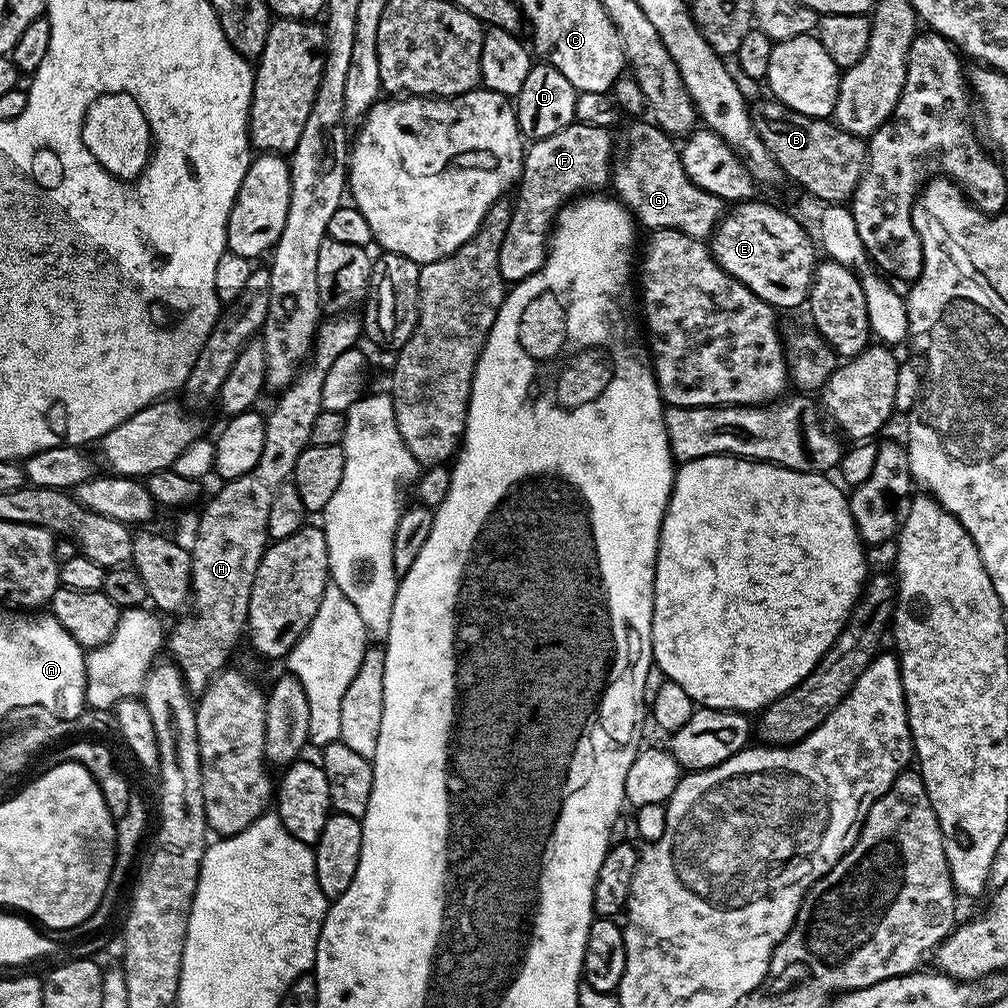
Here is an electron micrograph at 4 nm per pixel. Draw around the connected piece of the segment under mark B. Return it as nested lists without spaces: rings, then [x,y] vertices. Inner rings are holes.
[[[775,98],[764,99],[757,99],[751,105],[752,125],[756,128],[756,133],[762,138],[766,150],[770,150],[770,154],[779,166],[781,173],[787,179],[789,176],[794,183],[801,184],[810,195],[824,200],[820,202],[825,205],[844,204],[851,201],[852,192],[858,186],[864,168],[868,165],[867,143],[861,137],[842,130],[831,119],[816,120],[812,116],[798,114],[798,110],[790,110],[790,106],[781,104]]]

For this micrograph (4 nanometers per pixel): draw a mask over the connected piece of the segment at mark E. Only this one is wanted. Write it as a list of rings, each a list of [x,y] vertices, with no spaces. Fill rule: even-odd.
[[[753,198],[747,202],[737,203],[729,207],[725,215],[721,216],[716,231],[710,237],[712,257],[730,274],[739,284],[746,286],[758,298],[777,310],[783,308],[796,308],[805,303],[808,292],[812,289],[812,271],[818,263],[818,248],[808,237],[808,232],[788,212],[775,208],[772,204],[759,204],[759,199]]]

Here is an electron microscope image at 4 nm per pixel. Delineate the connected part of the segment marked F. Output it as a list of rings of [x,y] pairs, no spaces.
[[[577,122],[558,130],[558,134],[550,134],[550,138],[527,145],[520,179],[514,188],[510,226],[498,250],[498,270],[504,281],[524,280],[544,265],[560,209],[581,194],[595,193],[609,183],[614,163],[612,134],[607,128]]]

